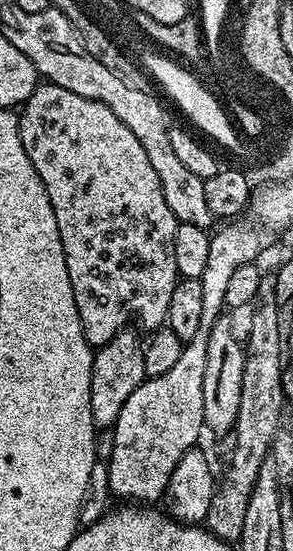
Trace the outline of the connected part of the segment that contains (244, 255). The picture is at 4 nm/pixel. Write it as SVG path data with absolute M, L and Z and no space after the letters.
M236 220L210 237L210 252L206 255L206 272L202 272L202 324L198 332L182 348L182 356L162 376L145 378L143 384L130 392L116 425L111 427L112 455L108 458L108 486L132 504L156 504L164 497L170 472L178 460L197 445L200 433L205 433L202 412L202 380L206 376L206 348L214 324L225 313L226 287L237 268L259 259L264 250L264 238L256 234L244 220Z

